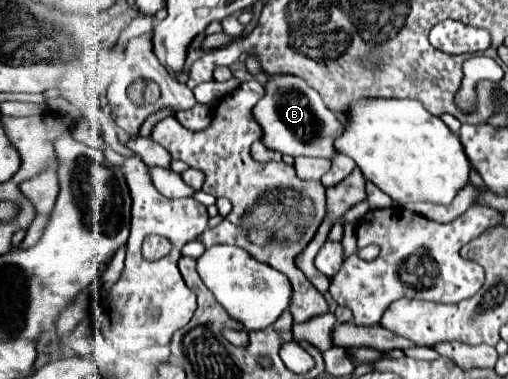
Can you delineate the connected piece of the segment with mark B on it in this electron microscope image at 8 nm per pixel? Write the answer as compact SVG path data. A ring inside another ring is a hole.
M278 75L268 77L266 95L254 107L254 117L264 129L262 141L280 151L282 155L306 155L306 157L326 157L332 159L338 155L334 147L334 139L344 131L344 121L338 119L320 99L320 95L306 85L306 81L294 75Z

